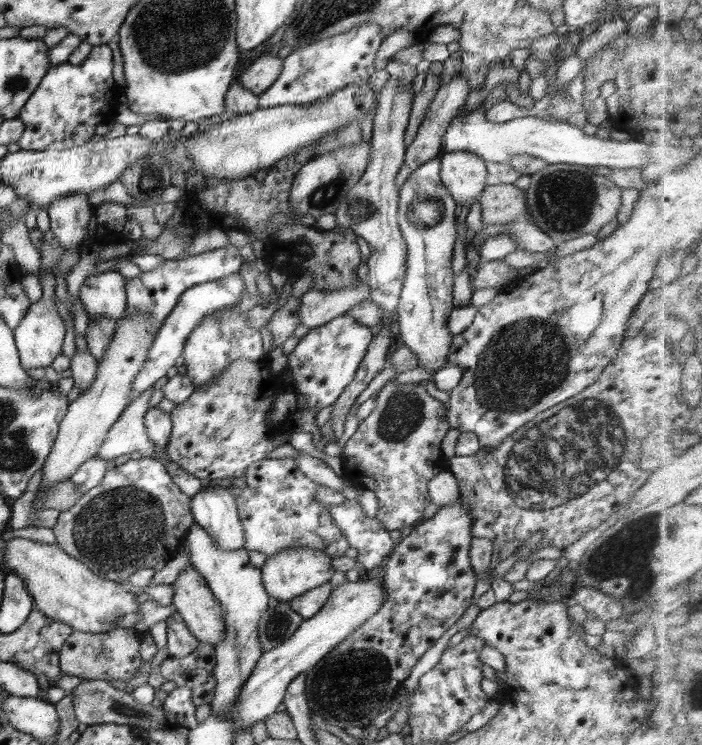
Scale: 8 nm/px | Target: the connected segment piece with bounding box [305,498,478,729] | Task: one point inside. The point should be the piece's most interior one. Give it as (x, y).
(429, 583)

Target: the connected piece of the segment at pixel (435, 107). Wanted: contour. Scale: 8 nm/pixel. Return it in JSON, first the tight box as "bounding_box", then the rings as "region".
{"bounding_box":[396,74,471,190],"region":[[[462,74],[455,76],[448,84],[441,85],[437,90],[431,104],[428,106],[424,119],[419,126],[417,131],[418,134],[416,135],[414,142],[406,148],[405,158],[396,178],[398,190],[400,190],[402,184],[410,178],[414,173],[414,170],[418,170],[418,168],[423,166],[426,162],[429,162],[432,158],[436,159],[442,154],[442,138],[444,138],[444,134],[446,134],[449,122],[461,113],[462,105],[466,102],[470,91],[471,88],[468,79]]]}

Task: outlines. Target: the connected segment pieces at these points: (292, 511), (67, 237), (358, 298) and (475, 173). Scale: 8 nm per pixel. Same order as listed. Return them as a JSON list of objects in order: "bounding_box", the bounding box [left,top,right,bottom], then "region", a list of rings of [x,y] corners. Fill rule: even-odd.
[{"bounding_box":[235,458,351,559],"region":[[[293,458],[259,460],[247,468],[244,477],[247,486],[235,499],[247,551],[258,550],[270,558],[287,548],[309,548],[323,550],[333,559],[351,547],[329,513],[330,505],[345,501],[341,491],[316,484],[300,472]]]},{"bounding_box":[45,194,94,249],"region":[[[74,194],[63,196],[57,199],[45,208],[50,216],[50,230],[53,232],[53,238],[59,241],[59,246],[65,249],[68,248],[86,248],[91,246],[87,242],[86,233],[88,232],[88,224],[90,217],[94,212],[94,207],[89,204],[87,194]]]},{"bounding_box":[299,282,370,328],"region":[[[364,282],[348,286],[338,292],[310,290],[299,297],[301,324],[308,328],[321,327],[333,318],[343,315],[357,304],[369,300],[370,290]]]},{"bounding_box":[439,151,488,208],"region":[[[467,151],[442,154],[439,176],[442,185],[460,206],[472,208],[488,186],[486,162]]]}]

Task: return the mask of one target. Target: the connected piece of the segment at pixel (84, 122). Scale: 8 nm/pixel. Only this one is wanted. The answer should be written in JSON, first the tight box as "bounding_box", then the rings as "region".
{"bounding_box":[17,44,117,152],"region":[[[102,44],[93,46],[88,58],[82,64],[74,66],[66,62],[59,65],[51,65],[37,89],[30,95],[30,98],[25,102],[17,116],[25,126],[22,137],[18,139],[20,149],[52,150],[56,152],[56,150],[67,150],[76,146],[82,146],[96,138],[94,130],[98,124],[103,122],[113,124],[117,101],[112,93],[112,88],[115,86],[115,81],[112,77],[112,64],[112,50],[107,44]]]}

